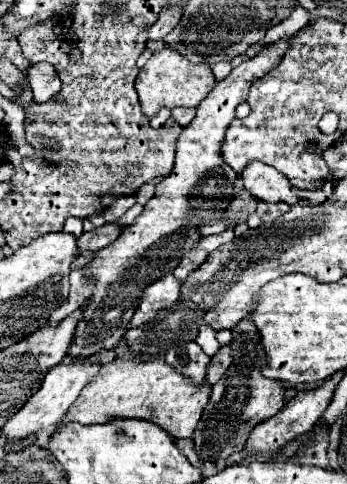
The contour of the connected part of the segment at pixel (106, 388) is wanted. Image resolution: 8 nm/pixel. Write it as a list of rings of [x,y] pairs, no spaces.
[[[112,360],[102,366],[98,376],[82,390],[80,398],[68,408],[68,414],[62,418],[62,424],[80,422],[80,424],[104,424],[116,418],[138,418],[148,420],[164,428],[172,438],[190,438],[202,416],[204,406],[210,398],[210,384],[194,386],[190,378],[174,372],[164,360],[150,362],[130,362],[130,360]]]

